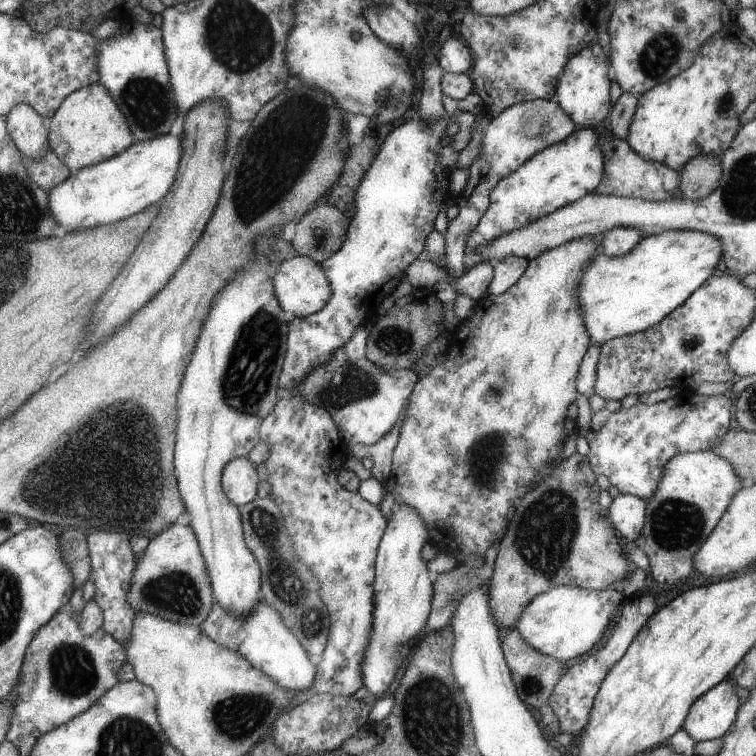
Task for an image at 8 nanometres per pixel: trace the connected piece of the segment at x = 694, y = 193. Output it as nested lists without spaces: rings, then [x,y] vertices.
[[[700,155],[694,157],[679,172],[680,194],[684,199],[703,199],[718,188],[723,176],[721,157]]]

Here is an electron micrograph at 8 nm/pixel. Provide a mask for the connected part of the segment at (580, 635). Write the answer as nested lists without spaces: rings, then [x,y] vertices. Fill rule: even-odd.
[[[558,585],[534,597],[515,627],[526,638],[526,642],[542,651],[542,654],[568,662],[584,656],[600,642],[612,622],[612,616],[620,612],[622,600],[624,596],[612,590],[597,591]]]

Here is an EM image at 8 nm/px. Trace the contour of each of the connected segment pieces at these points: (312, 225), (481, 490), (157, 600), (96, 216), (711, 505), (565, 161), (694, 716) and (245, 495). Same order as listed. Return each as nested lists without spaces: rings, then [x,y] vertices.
[[[322,200],[302,216],[291,241],[300,255],[322,262],[337,253],[344,244],[350,218],[337,207]]]
[[[582,237],[566,242],[565,245],[550,249],[542,253],[540,257],[529,260],[524,274],[505,293],[498,296],[487,294],[482,300],[476,302],[470,318],[456,322],[452,328],[451,341],[446,352],[446,362],[434,366],[425,377],[420,378],[412,396],[409,397],[408,411],[400,427],[397,446],[393,450],[392,474],[388,486],[394,493],[396,504],[406,503],[413,506],[421,514],[427,527],[431,529],[436,526],[436,522],[444,522],[450,516],[458,516],[458,528],[446,528],[446,530],[450,536],[454,532],[458,532],[460,553],[472,554],[472,556],[478,556],[484,561],[488,556],[488,550],[495,545],[500,546],[521,500],[526,498],[533,489],[536,489],[543,479],[552,474],[554,466],[557,466],[561,461],[560,452],[567,438],[566,410],[578,398],[579,392],[576,392],[578,366],[581,366],[581,362],[592,346],[575,292],[583,270],[593,261],[594,257],[597,257],[600,250],[594,244],[594,238]]]
[[[174,523],[151,538],[138,559],[128,594],[129,605],[136,614],[157,615],[168,622],[200,626],[209,616],[214,598],[204,555],[196,532],[190,526]]]
[[[168,134],[153,138],[152,141],[136,141],[117,157],[71,174],[49,192],[50,212],[54,214],[54,220],[60,226],[64,226],[67,231],[81,231],[128,218],[140,213],[147,206],[158,203],[162,197],[166,196],[177,178],[183,151],[181,140],[182,136],[174,137]]]
[[[714,451],[678,453],[666,464],[662,474],[655,496],[647,500],[648,518],[642,536],[637,538],[635,543],[648,557],[651,578],[660,584],[678,584],[694,572],[695,555],[710,533],[717,528],[744,482],[731,462]]]
[[[581,127],[566,137],[564,141],[542,149],[529,158],[520,169],[501,178],[491,190],[491,202],[480,224],[467,237],[465,246],[465,267],[488,261],[477,250],[488,241],[501,237],[504,233],[528,226],[530,222],[553,213],[587,194],[594,193],[605,176],[606,156],[600,142],[601,133],[597,128]]]
[[[732,677],[722,681],[689,710],[682,729],[696,742],[722,739],[735,724],[741,704],[734,683]]]
[[[248,457],[235,458],[223,470],[222,486],[227,497],[236,506],[248,504],[256,499],[258,484],[258,472],[254,464],[250,466]]]

